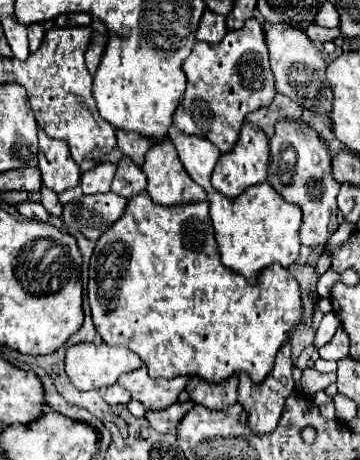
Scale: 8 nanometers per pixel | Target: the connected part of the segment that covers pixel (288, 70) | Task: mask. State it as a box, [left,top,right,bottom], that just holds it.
[264,25,332,117]

